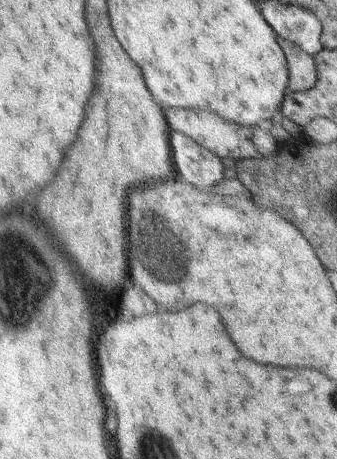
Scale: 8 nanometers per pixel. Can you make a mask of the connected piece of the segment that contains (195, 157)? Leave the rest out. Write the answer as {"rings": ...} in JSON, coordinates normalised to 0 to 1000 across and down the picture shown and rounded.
{"rings":[[[510,283],[504,305],[528,388],[608,414],[659,397],[665,362],[647,338],[528,285]]]}

